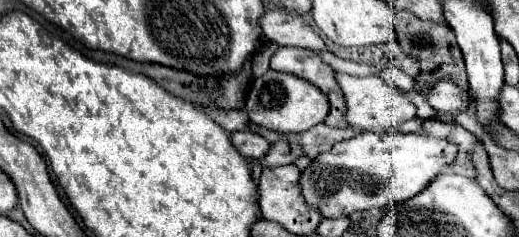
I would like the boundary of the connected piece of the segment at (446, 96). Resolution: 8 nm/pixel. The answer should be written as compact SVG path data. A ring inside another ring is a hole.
M439 81L433 91L427 95L427 101L433 109L443 111L443 113L455 113L455 111L465 111L467 105L471 105L471 91L463 93L461 89L455 87L451 81Z

